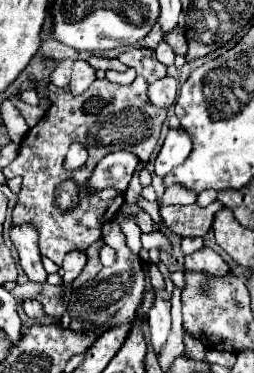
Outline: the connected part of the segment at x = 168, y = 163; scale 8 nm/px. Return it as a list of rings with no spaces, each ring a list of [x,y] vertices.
[[[183,128],[171,130],[161,146],[161,152],[155,158],[155,174],[163,178],[181,162],[185,162],[189,154],[191,154],[191,138],[187,136],[187,132]]]

